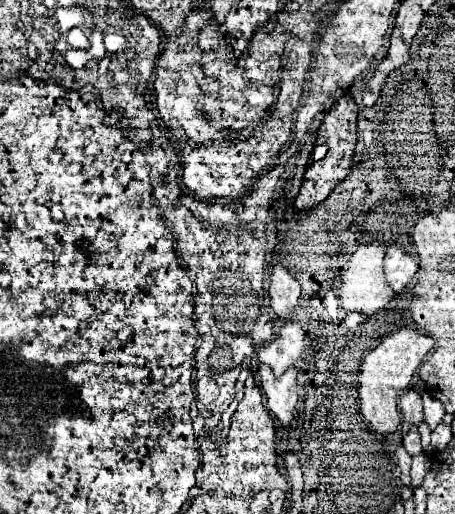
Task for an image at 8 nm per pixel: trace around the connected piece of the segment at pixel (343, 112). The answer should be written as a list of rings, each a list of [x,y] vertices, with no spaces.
[[[342,96],[336,100],[336,104],[330,108],[330,112],[326,114],[320,130],[318,130],[318,144],[326,144],[328,146],[328,154],[318,160],[318,162],[310,162],[308,170],[304,174],[302,186],[300,186],[300,194],[296,198],[296,214],[304,212],[304,210],[312,210],[314,206],[318,206],[322,200],[326,200],[334,186],[338,186],[346,174],[352,168],[354,162],[354,148],[356,148],[356,118],[358,118],[358,106],[354,102],[352,96]]]

